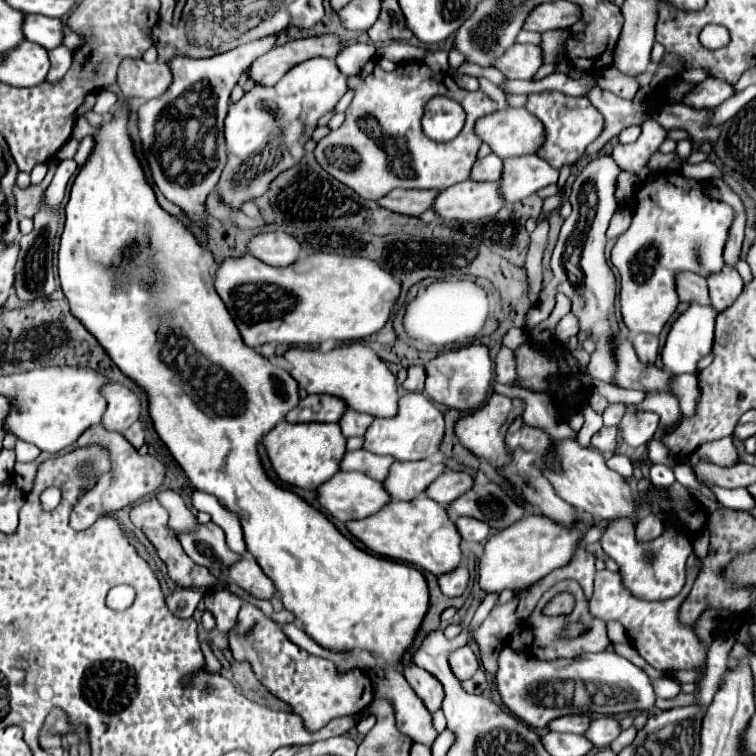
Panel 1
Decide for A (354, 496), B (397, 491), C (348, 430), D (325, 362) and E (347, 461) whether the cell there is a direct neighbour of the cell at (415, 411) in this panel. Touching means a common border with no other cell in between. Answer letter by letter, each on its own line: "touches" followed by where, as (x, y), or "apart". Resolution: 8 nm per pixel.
A: apart
B: touches (413, 460)
C: touches (368, 426)
D: touches (395, 415)
E: touches (378, 454)

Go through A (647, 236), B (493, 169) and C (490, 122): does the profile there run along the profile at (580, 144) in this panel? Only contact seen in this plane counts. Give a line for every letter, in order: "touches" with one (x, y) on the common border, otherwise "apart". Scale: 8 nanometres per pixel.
A: apart
B: apart
C: touches (541, 124)

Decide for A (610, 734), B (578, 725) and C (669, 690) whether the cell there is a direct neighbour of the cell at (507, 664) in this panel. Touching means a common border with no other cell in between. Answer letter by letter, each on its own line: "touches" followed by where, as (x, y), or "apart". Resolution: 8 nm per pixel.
A: touches (606, 714)
B: touches (565, 714)
C: touches (653, 689)

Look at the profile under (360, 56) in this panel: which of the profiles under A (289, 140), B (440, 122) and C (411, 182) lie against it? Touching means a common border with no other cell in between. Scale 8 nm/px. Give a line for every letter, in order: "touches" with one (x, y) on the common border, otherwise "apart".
A: touches (339, 68)
B: apart
C: touches (361, 67)

